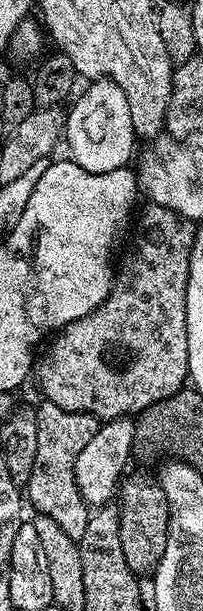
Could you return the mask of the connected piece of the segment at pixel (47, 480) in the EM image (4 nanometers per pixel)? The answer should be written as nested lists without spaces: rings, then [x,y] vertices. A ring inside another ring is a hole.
[[[42,400],[40,404],[35,409],[39,448],[35,450],[35,467],[31,467],[27,501],[37,508],[40,516],[59,523],[69,538],[80,543],[83,531],[87,531],[91,507],[83,495],[79,495],[79,487],[75,483],[75,459],[79,459],[79,451],[91,443],[91,435],[95,435],[99,421],[90,413],[67,411],[63,407],[55,407],[55,403],[50,401]]]

